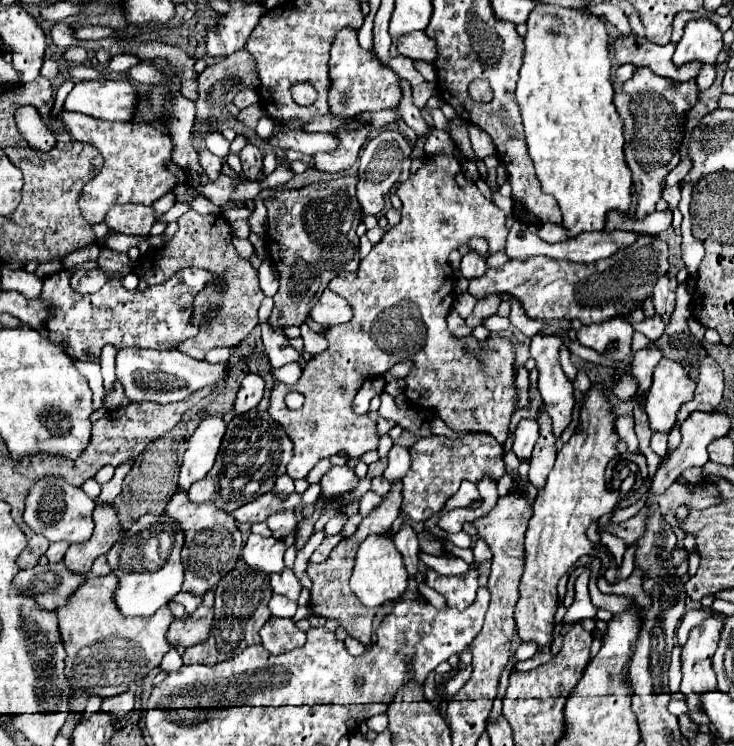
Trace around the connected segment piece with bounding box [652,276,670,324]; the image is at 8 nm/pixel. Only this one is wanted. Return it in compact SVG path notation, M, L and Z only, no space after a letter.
M660 278L656 282L656 288L654 288L654 294L652 294L652 302L654 302L654 308L656 308L656 314L660 314L664 318L664 322L668 324L670 316L664 312L664 304L666 304L666 298L668 298L668 278Z

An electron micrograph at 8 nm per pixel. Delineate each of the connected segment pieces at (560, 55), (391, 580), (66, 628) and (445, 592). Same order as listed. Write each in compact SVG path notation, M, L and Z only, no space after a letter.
M536 4L528 16L524 46L524 64L520 68L516 100L522 110L528 152L534 160L542 190L556 198L564 216L562 224L568 228L570 236L602 230L606 212L628 212L632 200L632 172L626 166L622 152L622 122L612 102L612 60L606 24L600 16L588 12L588 8Z
M368 536L358 548L354 572L350 578L350 588L366 608L380 608L386 602L396 602L402 598L408 586L408 572L402 562L402 554L396 550L394 542L386 536Z
M114 574L100 578L88 576L86 584L82 584L62 608L56 608L60 638L66 650L66 680L74 690L94 692L100 698L126 692L150 670L158 668L164 654L170 650L166 642L166 632L172 624L170 608L162 606L148 618L126 618L112 600L116 584L118 578Z
M428 568L426 584L436 592L440 592L446 598L446 604L456 606L458 610L464 610L476 598L478 572L468 570L466 574L460 574L460 576L440 576L438 572Z

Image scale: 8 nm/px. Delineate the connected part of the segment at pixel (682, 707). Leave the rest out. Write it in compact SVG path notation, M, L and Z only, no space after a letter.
M671 694L672 699L670 701L670 704L668 706L669 712L672 714L679 716L681 714L687 714L689 712L687 708L687 704L685 703L685 700L682 696L679 694Z

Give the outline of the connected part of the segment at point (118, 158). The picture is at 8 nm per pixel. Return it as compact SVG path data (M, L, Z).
M62 112L60 120L64 122L66 130L72 134L74 140L90 144L94 148L100 150L100 154L104 156L104 168L100 170L100 174L90 180L80 194L80 210L82 216L86 218L88 224L98 224L104 222L106 212L114 206L114 204L126 204L126 202L134 202L134 204L154 204L158 198L162 198L166 192L170 192L176 186L176 176L172 176L166 168L164 162L170 160L170 138L166 136L166 132L162 130L162 126L154 128L146 122L106 122L106 120L94 120L90 116L78 114L78 112Z

